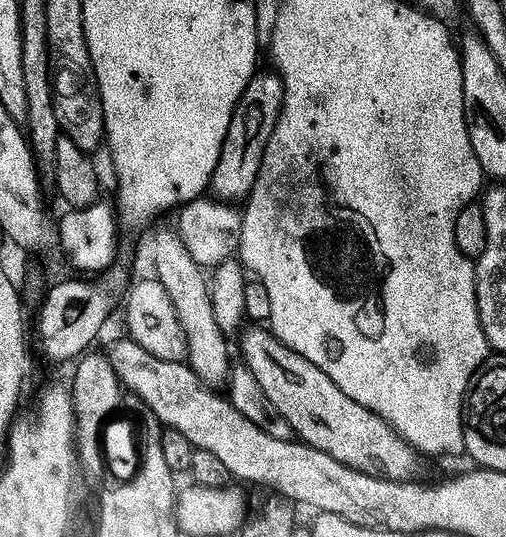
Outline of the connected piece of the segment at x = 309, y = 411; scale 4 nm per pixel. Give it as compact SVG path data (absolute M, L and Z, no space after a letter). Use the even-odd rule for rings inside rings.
M261 324L242 329L240 361L259 380L259 388L267 392L267 400L275 404L275 412L291 424L294 435L301 442L325 452L340 464L369 476L389 481L407 482L418 477L419 455L413 445L391 428L371 408L363 408L359 400L351 400L327 372L315 368L311 360L299 356L287 344L273 335L273 331Z

